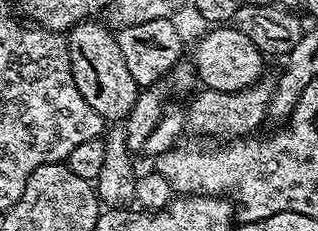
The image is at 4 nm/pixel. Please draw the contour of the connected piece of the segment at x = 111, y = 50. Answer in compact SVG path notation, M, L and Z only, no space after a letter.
M86 18L69 29L67 39L71 58L71 74L75 78L75 86L79 86L79 94L87 98L87 106L91 106L95 114L99 114L106 122L113 122L113 120L121 122L128 116L131 106L135 106L139 89L135 78L131 78L127 70L127 62L123 62L123 54L119 50L116 35L112 31L109 33L103 25L96 24L97 22L96 19Z

